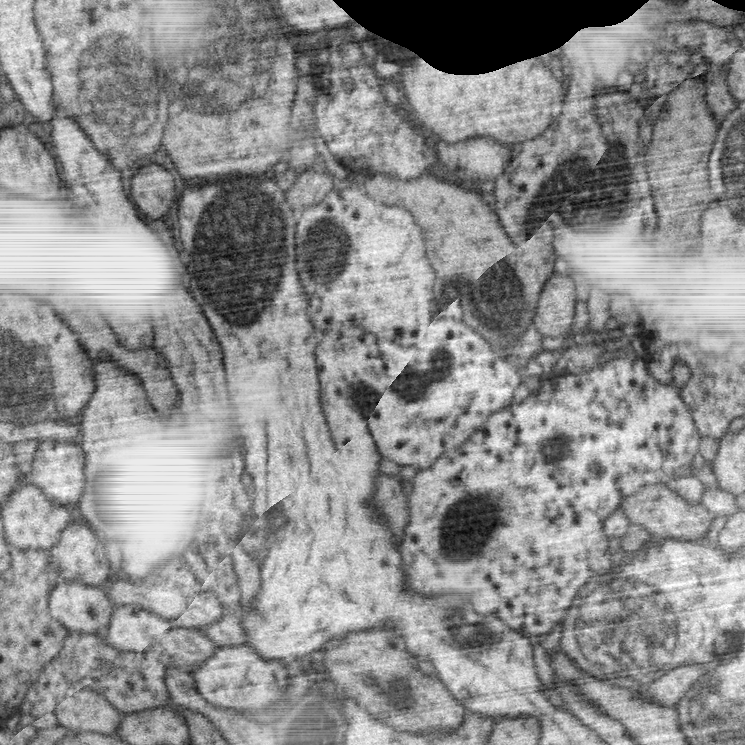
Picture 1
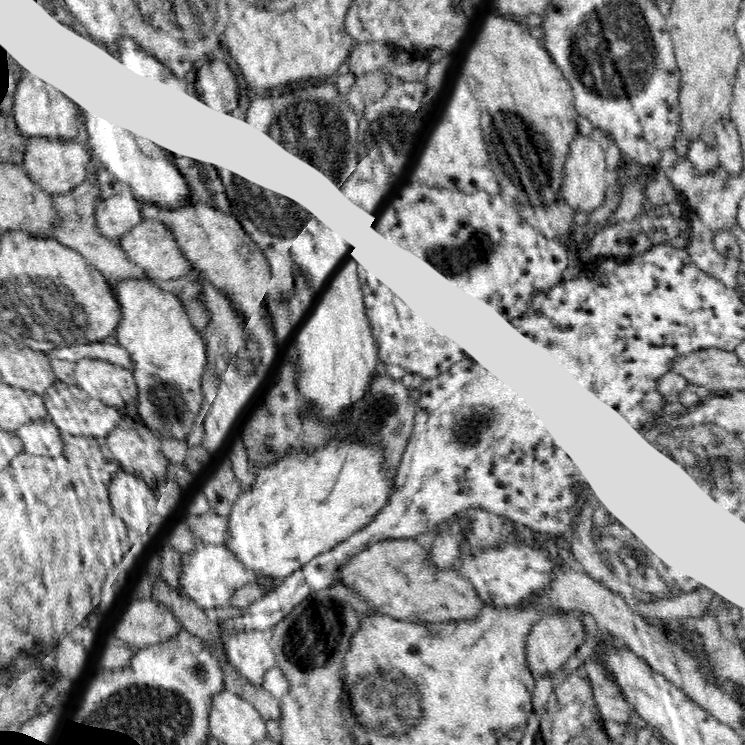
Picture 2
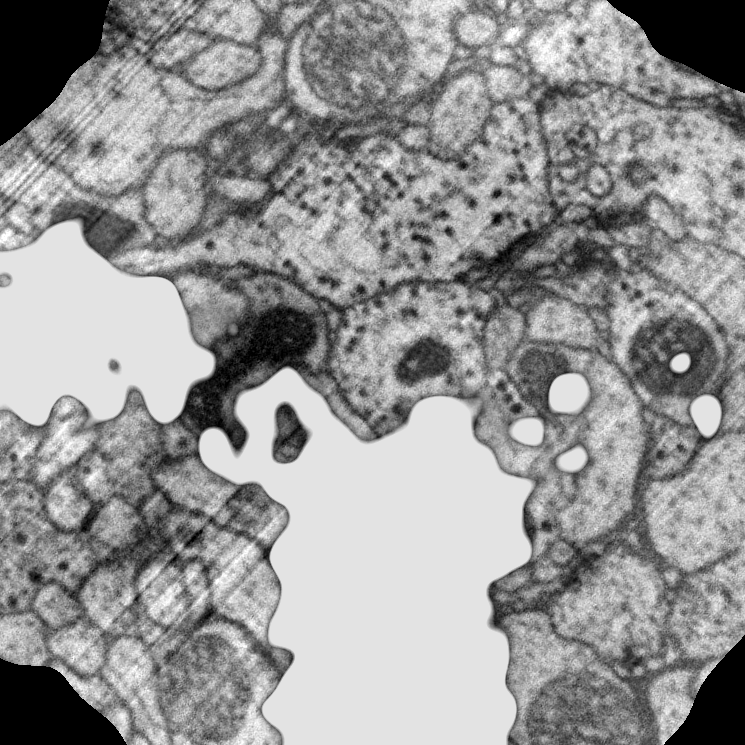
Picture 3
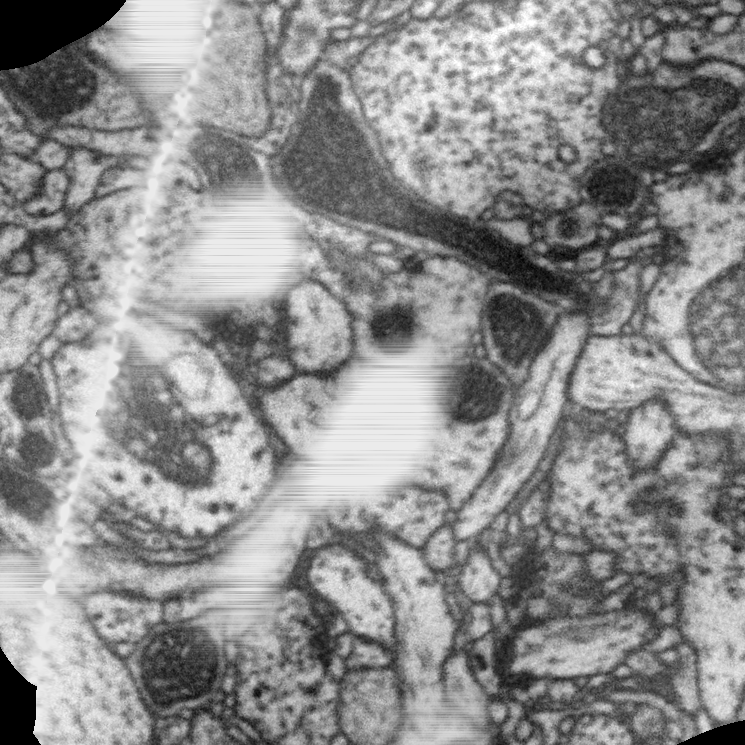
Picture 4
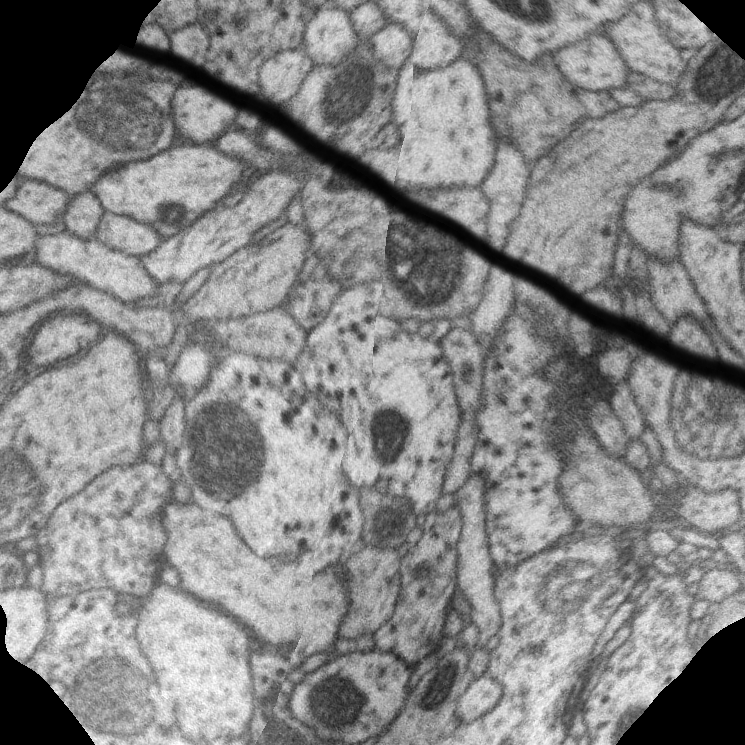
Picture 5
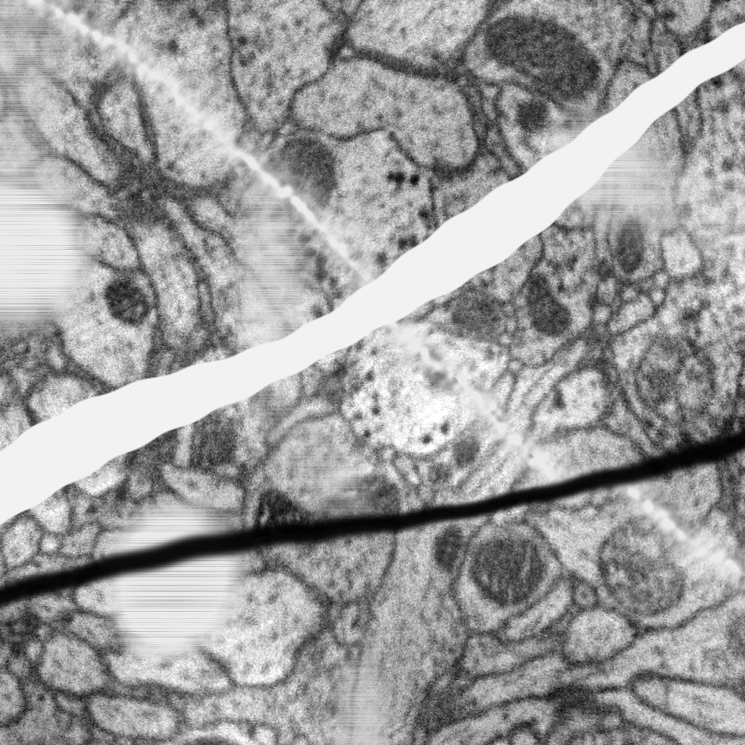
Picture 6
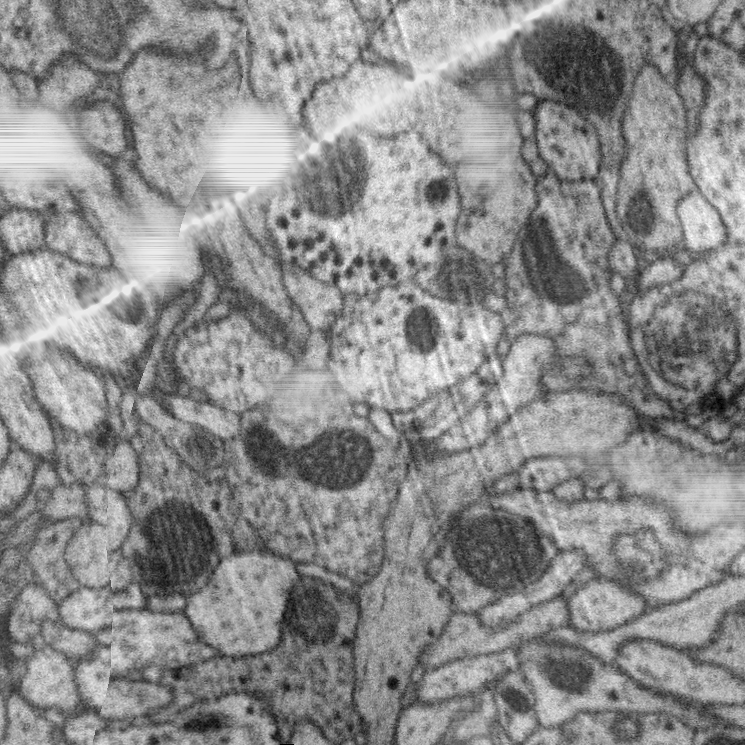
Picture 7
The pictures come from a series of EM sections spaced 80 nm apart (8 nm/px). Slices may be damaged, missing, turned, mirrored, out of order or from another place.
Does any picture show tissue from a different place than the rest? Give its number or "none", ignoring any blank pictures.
4

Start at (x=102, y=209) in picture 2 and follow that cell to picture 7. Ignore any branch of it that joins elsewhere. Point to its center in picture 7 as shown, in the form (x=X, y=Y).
(x=22, y=231)

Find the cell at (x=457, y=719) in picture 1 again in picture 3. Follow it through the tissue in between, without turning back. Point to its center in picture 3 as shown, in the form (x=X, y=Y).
(x=174, y=200)

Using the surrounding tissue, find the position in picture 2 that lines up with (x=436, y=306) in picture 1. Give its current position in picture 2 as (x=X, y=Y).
(x=487, y=144)

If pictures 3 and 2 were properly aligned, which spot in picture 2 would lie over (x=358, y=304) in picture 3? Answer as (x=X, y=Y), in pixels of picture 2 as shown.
(x=444, y=375)

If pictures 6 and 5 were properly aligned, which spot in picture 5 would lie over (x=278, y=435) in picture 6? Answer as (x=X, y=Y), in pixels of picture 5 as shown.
(x=306, y=236)

